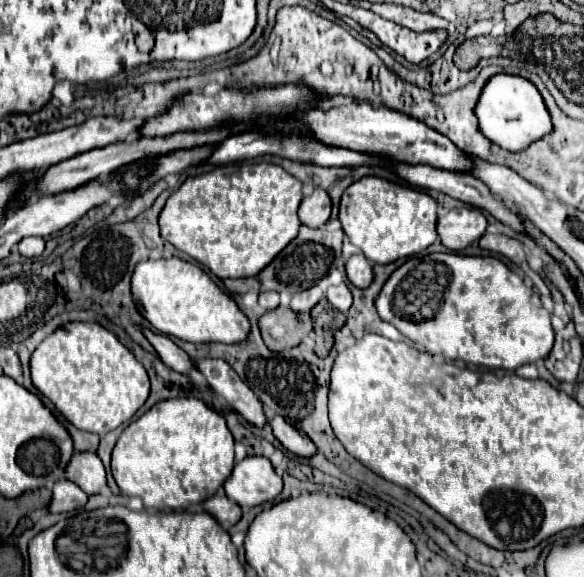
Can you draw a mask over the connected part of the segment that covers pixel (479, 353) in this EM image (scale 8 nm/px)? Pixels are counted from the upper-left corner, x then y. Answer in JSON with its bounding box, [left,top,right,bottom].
[375,252,555,370]

